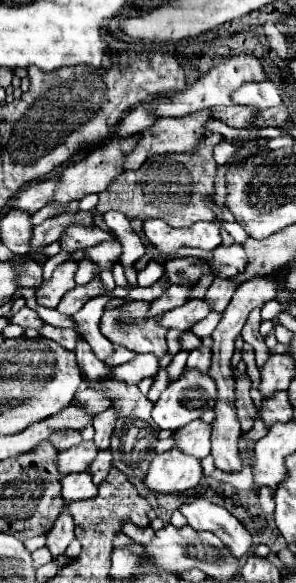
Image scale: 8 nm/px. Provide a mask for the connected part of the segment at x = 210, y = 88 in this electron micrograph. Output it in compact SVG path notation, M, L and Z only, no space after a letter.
M253 56L229 58L229 60L219 62L215 68L211 68L203 78L199 78L189 88L169 96L167 102L157 102L153 112L155 112L155 116L163 118L163 116L187 116L187 114L193 114L197 110L209 110L211 106L221 106L221 104L233 106L231 92L235 92L235 88L239 88L243 82L263 82L263 80L267 80L267 74L263 72L263 66L257 58L253 58Z

